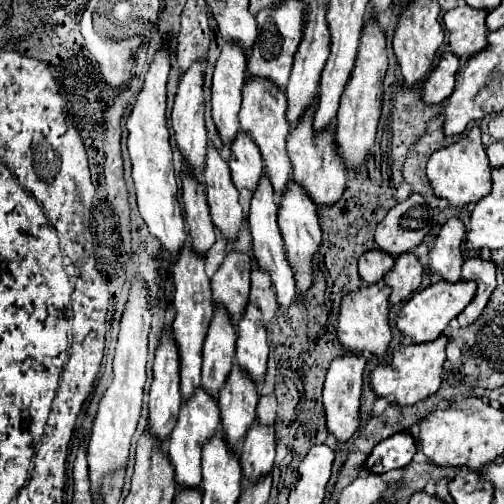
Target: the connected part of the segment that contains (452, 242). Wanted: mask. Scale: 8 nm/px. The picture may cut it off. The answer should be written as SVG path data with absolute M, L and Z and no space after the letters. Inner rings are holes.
M452 217L444 223L436 237L436 245L430 251L428 269L432 273L440 273L446 281L460 281L460 271L464 263L462 243L464 243L466 227L458 217Z

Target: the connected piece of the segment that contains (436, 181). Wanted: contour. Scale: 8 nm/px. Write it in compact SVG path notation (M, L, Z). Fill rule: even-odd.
M474 125L466 137L462 137L458 143L438 149L426 167L430 185L438 197L448 199L452 205L468 205L472 201L482 199L490 191L490 163L486 149L480 139L480 129Z

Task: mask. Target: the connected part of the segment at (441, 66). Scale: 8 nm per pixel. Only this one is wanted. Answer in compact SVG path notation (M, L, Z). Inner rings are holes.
M444 51L440 55L438 67L430 73L430 77L424 81L422 89L422 99L426 103L442 103L452 95L454 83L456 83L456 73L460 67L460 57L454 55L452 51Z

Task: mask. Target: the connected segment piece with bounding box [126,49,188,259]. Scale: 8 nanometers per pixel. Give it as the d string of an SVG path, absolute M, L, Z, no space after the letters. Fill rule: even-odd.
M160 49L156 53L154 63L150 65L146 73L144 89L138 95L138 101L126 121L126 127L128 127L128 151L132 159L132 177L136 185L140 215L146 221L150 233L162 243L162 247L170 253L170 257L176 259L176 251L184 247L188 237L184 231L184 217L176 199L178 187L176 187L174 169L172 169L172 151L170 151L170 139L168 139L168 127L166 127L168 71L170 71L168 51Z

